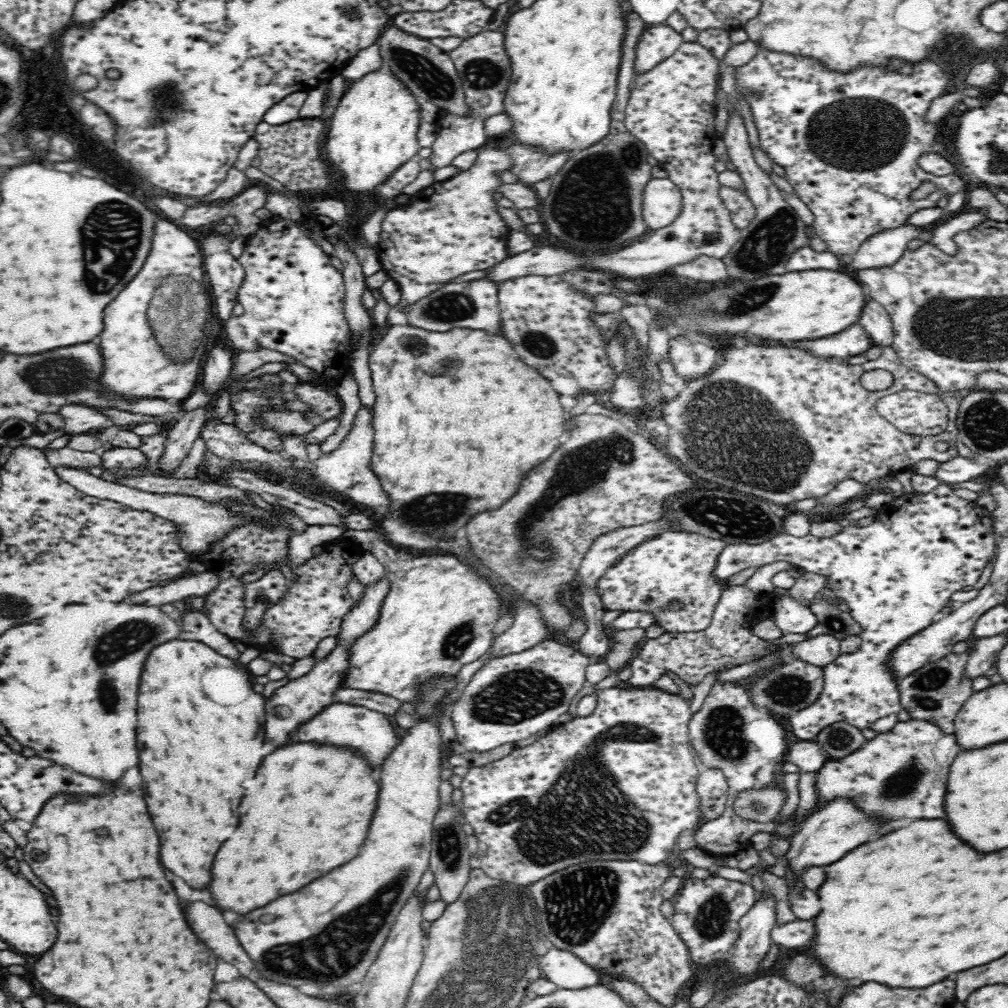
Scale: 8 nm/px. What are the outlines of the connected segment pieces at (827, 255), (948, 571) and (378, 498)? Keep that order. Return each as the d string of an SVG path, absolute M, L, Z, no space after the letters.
M809 243L803 244L796 249L785 264L786 270L790 272L800 272L800 270L814 270L814 268L828 268L828 270L838 270L840 260L836 254L826 249L822 252L813 250Z
M938 483L930 492L925 493L904 493L903 495L893 498L888 504L882 506L876 515L875 521L869 526L859 527L856 524L850 524L836 536L816 538L811 534L804 536L804 538L796 538L788 533L780 534L780 536L774 536L772 540L768 542L762 542L762 544L750 544L749 542L742 544L728 544L726 548L720 552L718 556L718 564L716 564L716 570L714 570L714 575L720 577L720 579L728 579L746 568L760 568L766 566L766 564L772 564L776 560L787 560L795 564L797 569L800 571L810 571L818 573L820 575L828 576L830 582L828 586L823 589L826 598L830 598L836 602L846 602L850 607L849 614L852 618L861 626L861 643L858 650L854 652L840 653L832 662L824 665L824 690L822 694L818 696L818 700L812 706L796 712L794 716L789 718L790 728L796 738L800 741L812 741L815 736L819 734L822 728L826 727L827 724L835 723L836 721L846 721L858 728L873 728L878 733L883 733L884 731L890 730L896 722L898 722L898 713L902 710L902 703L900 703L900 687L898 687L899 680L898 675L896 675L896 669L892 667L892 656L896 652L896 648L904 642L912 638L918 632L923 631L924 628L928 628L932 623L934 623L938 617L940 617L940 610L948 604L951 600L952 594L958 592L964 588L964 586L974 586L978 582L978 578L982 576L982 571L990 562L995 559L995 554L997 553L997 542L996 542L996 531L994 531L994 521L992 521L992 512L986 510L984 506L978 505L977 502L965 501L954 493L954 489L947 483Z
M360 409L355 419L355 425L351 433L345 437L341 445L334 452L322 455L319 459L309 463L296 460L297 466L307 468L310 473L314 473L318 479L326 481L330 487L349 496L352 502L366 504L380 514L388 514L392 506L392 497L380 483L380 478L376 472L372 471L372 454L374 450L374 431L372 424L372 412Z

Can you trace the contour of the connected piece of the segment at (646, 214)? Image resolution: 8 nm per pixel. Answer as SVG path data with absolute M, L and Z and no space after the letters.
M652 178L643 194L642 216L647 228L655 231L674 222L682 208L679 188L669 178Z

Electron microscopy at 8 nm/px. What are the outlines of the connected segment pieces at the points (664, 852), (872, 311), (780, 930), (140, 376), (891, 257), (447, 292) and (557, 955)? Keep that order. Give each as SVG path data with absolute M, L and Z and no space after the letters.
M653 686L606 687L596 692L595 697L597 698L596 708L588 716L574 716L570 721L551 728L531 744L524 747L516 746L510 754L499 760L470 768L462 778L464 818L474 827L473 834L478 837L479 846L476 855L481 861L481 868L492 879L524 887L564 870L572 864L582 864L592 860L636 860L649 865L663 864L663 861L672 854L680 834L693 833L703 824L700 795L696 792L699 772L688 730L692 716L689 701L676 693Z
M870 300L862 312L860 326L864 326L864 331L871 338L876 347L889 348L893 346L894 332L893 324L885 308Z
M796 919L772 930L773 943L789 949L812 946L816 940L816 922L814 920Z
M160 220L156 224L156 236L152 254L138 276L120 292L120 296L106 308L104 332L100 334L100 346L105 356L102 383L106 389L121 398L164 398L182 402L197 388L202 370L202 358L206 346L207 327L214 313L212 300L204 287L204 255L200 244L189 231L176 226L177 222Z
M906 222L904 226L878 232L862 243L860 250L854 254L852 266L858 270L892 266L904 254L910 240L923 240L919 226Z
M492 277L462 282L450 281L420 302L408 306L404 312L408 317L408 323L430 332L448 332L454 327L464 327L480 329L491 334L502 333L498 283Z
M555 947L539 957L541 974L558 989L581 989L598 984L600 972L590 968L580 957Z

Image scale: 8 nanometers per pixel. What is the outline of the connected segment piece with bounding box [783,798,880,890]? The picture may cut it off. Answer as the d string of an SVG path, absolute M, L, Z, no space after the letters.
M843 798L830 802L828 806L817 808L816 811L801 822L800 830L789 839L790 849L783 855L786 866L794 877L793 887L796 890L807 889L803 876L801 876L805 870L816 866L824 867L840 860L846 853L864 844L868 836L878 830L878 826L874 826L872 822L876 824L880 822L866 817L864 813L858 811L851 800L843 800Z

